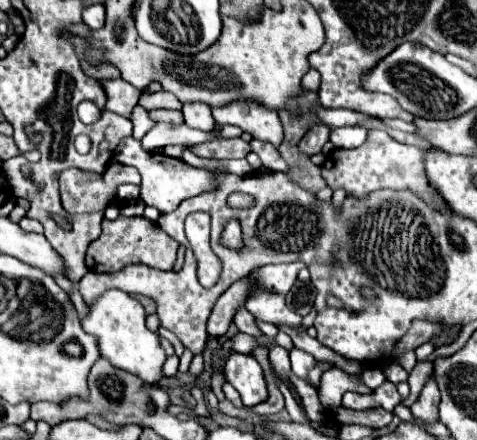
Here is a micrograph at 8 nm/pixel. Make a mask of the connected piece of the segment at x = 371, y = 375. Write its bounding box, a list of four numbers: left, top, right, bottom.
[360,367,386,391]

